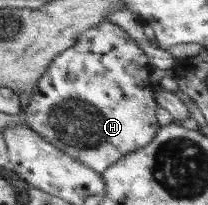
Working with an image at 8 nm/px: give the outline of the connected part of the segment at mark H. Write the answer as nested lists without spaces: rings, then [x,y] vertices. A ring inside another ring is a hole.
[[[105,21],[82,32],[77,44],[55,59],[46,75],[39,79],[39,88],[33,91],[23,115],[43,138],[103,174],[123,157],[149,146],[162,129],[157,118],[157,106],[160,104],[155,84],[151,82],[152,71],[151,58],[139,42],[122,26]]]

